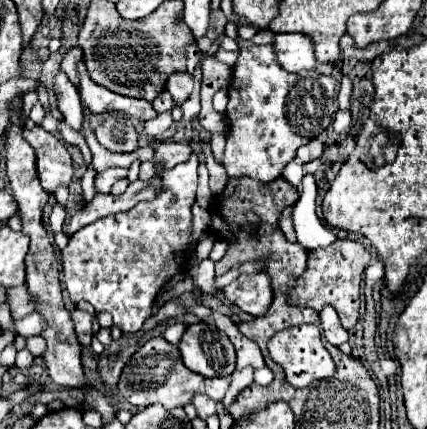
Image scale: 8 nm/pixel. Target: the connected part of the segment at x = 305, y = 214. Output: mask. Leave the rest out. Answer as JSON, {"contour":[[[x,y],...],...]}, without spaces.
{"contour":[[[306,176],[302,182],[300,200],[292,208],[292,220],[296,230],[296,240],[306,250],[326,248],[336,240],[336,234],[326,228],[316,214],[318,187],[312,176]]]}

